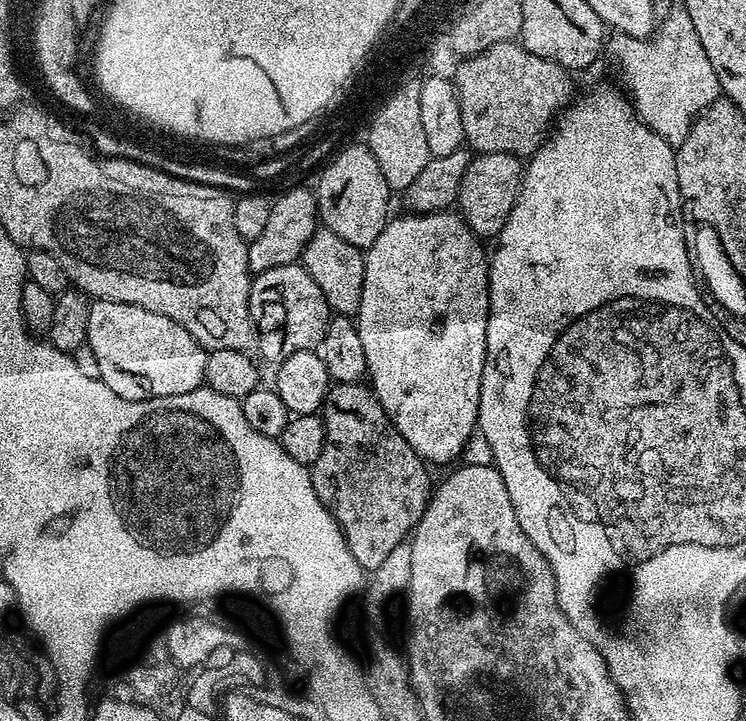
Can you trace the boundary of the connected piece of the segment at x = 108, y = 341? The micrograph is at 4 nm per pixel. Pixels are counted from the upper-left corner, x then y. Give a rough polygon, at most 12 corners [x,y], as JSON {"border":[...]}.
{"border":[[93,299],[99,380],[127,400],[190,394],[208,352],[178,322]]}

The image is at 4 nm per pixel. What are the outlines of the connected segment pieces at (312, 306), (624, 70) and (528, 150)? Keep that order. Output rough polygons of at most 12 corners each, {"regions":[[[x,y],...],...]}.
{"regions":[[[300,262],[253,279],[259,355],[319,349],[330,319]],[[697,32],[610,44],[638,117],[675,148],[721,95]],[[507,40],[461,59],[469,149],[531,157],[573,73]]]}

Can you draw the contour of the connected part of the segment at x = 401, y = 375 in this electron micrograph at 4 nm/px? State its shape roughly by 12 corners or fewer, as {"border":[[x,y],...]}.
{"border":[[389,219],[354,313],[367,379],[429,465],[480,419],[486,248]]}

